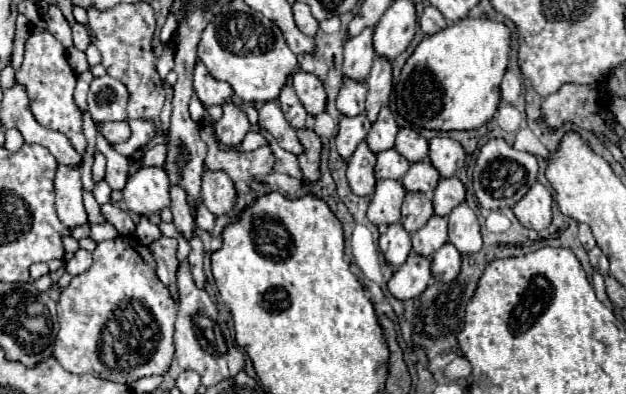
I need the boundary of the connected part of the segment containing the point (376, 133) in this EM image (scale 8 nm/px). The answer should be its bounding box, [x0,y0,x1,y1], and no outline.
[367,107,397,153]

